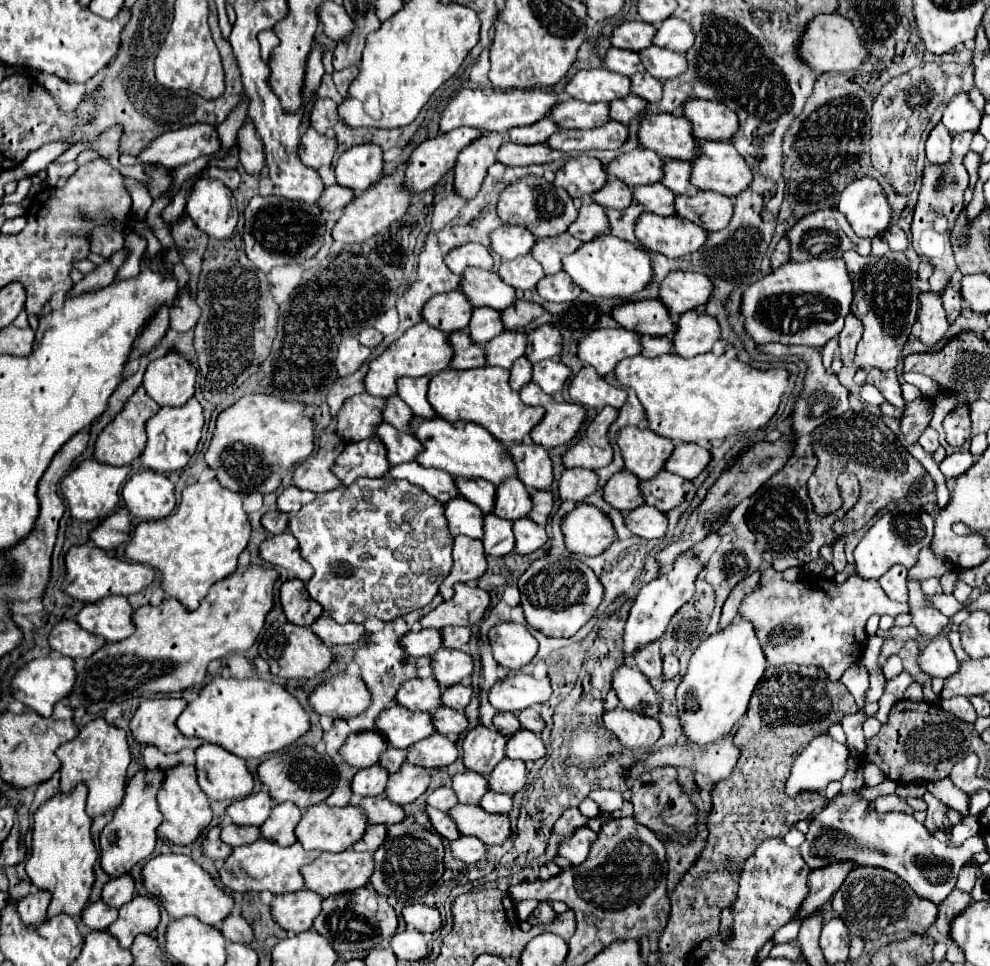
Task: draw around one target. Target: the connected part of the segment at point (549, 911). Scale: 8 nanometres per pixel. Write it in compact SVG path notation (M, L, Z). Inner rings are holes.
M541 902L541 904L537 906L537 910L533 912L533 916L529 918L529 924L531 924L531 926L539 926L539 924L551 924L555 918L557 918L557 914L555 914L555 910L551 908L551 904Z

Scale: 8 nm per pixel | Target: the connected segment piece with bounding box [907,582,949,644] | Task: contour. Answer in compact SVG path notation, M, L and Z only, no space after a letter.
M907 582L909 586L909 606L911 606L911 616L913 616L913 626L919 630L921 638L927 644L929 640L937 638L949 624L949 618L943 616L941 612L927 608L925 606L925 594L921 592L919 582Z

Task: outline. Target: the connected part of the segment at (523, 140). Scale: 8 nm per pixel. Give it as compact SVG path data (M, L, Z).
M543 118L533 126L509 130L509 136L511 136L511 142L515 144L541 144L541 142L547 142L547 138L555 132L557 132L557 124L551 118Z

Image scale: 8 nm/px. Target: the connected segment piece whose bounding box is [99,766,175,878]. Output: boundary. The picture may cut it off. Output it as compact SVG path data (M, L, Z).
M141 766L141 770L127 780L125 786L125 798L121 802L121 806L115 810L113 820L101 830L101 866L103 870L115 878L121 874L127 874L139 860L145 860L157 842L157 826L161 824L163 816L159 812L157 806L157 792L163 788L163 780L167 776L167 772L175 768L175 766L167 766L167 768L157 768L157 770L147 770L145 766Z

